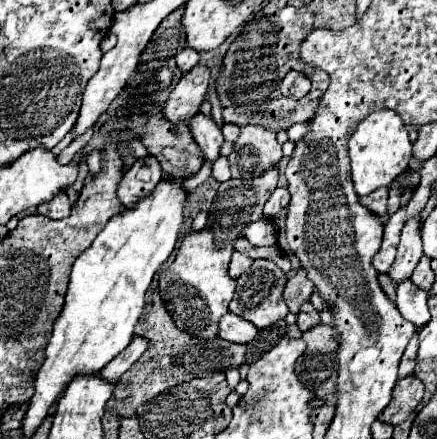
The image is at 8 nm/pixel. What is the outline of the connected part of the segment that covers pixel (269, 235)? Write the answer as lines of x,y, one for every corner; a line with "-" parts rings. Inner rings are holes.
260,219
256,223
252,223
244,235
246,239
254,245
254,247
262,247
262,245
276,245
276,223
272,219

